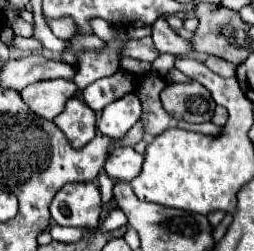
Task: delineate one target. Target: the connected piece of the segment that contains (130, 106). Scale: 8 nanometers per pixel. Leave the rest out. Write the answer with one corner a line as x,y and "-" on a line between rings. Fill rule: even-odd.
135,90
125,94
121,100
115,100
113,104
109,104
99,118
97,128
105,136
123,138
129,132
129,128
139,120
139,116
141,116
141,100

